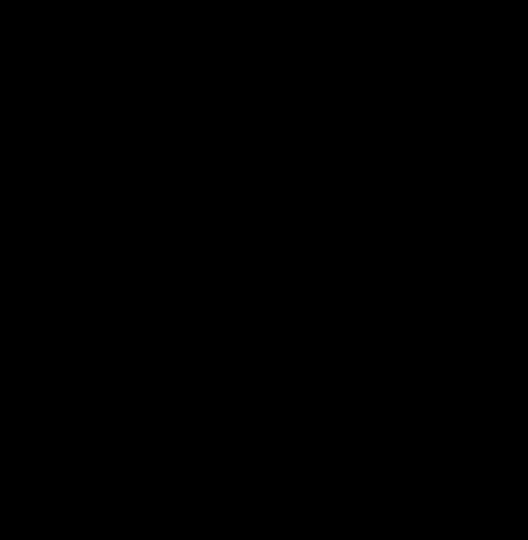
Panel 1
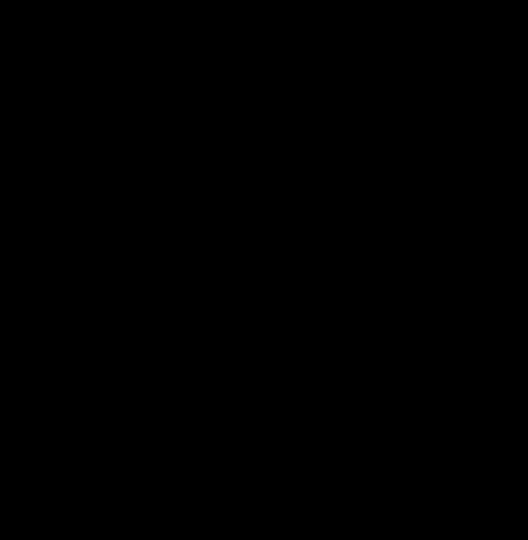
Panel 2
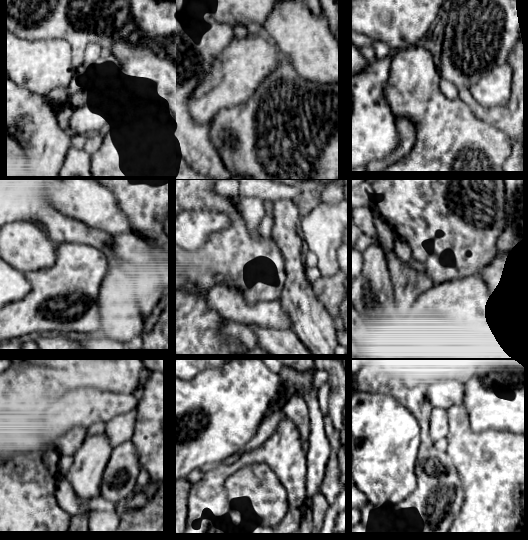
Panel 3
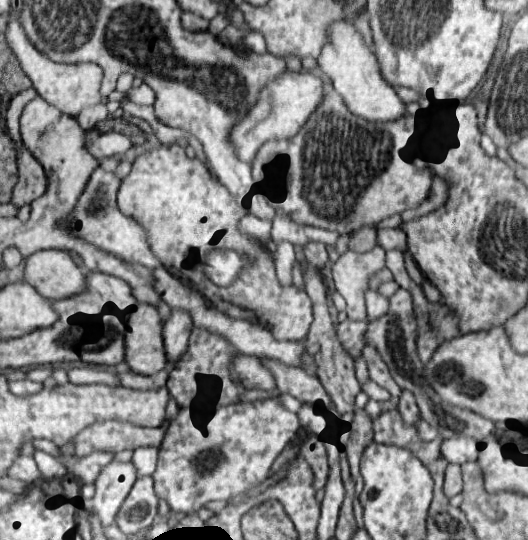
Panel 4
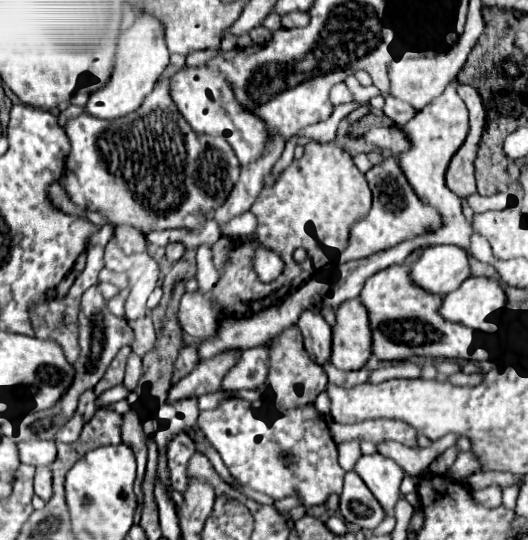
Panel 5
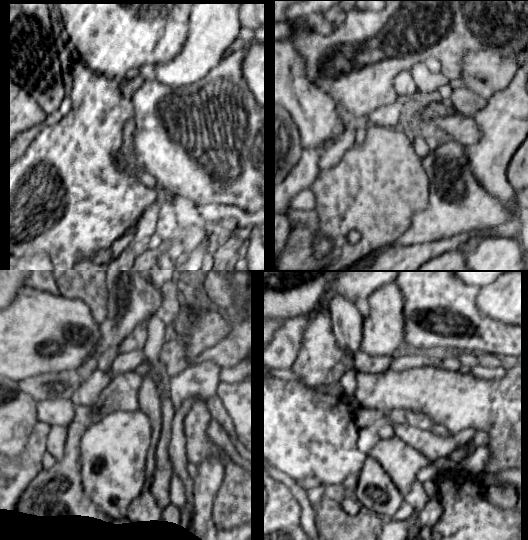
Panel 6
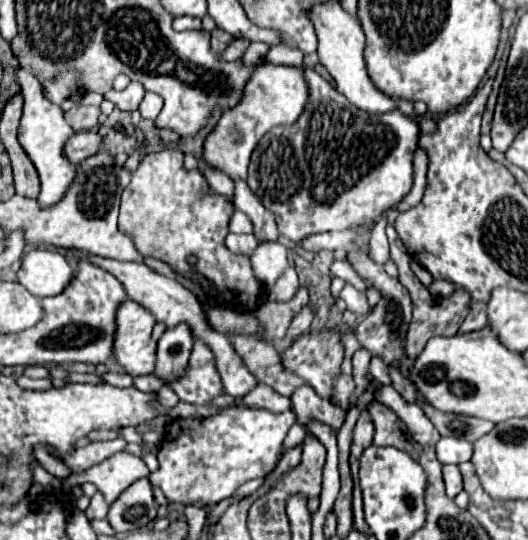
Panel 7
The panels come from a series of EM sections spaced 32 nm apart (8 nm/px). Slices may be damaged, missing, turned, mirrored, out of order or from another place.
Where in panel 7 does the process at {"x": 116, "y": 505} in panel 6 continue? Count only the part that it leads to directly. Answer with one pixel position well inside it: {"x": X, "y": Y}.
{"x": 393, "y": 486}

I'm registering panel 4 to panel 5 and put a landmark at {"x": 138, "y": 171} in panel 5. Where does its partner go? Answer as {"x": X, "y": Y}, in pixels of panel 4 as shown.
{"x": 351, "y": 171}

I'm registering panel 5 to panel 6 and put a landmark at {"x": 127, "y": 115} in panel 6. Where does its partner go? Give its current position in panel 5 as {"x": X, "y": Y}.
{"x": 64, "y": 149}

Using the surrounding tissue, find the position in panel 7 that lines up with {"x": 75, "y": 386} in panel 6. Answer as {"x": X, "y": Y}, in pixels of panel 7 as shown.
{"x": 437, "y": 424}

